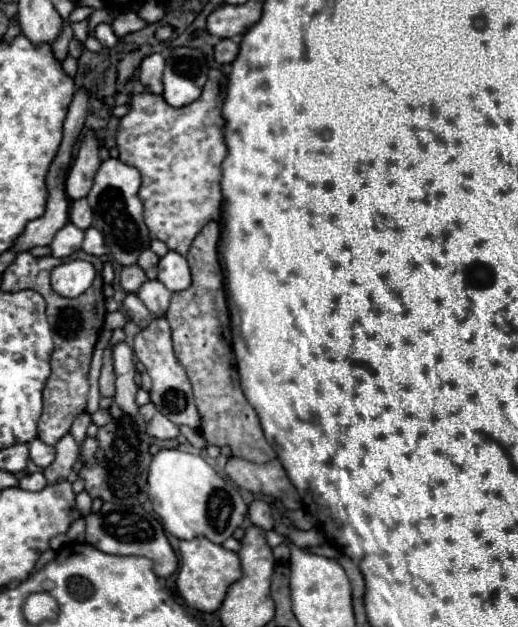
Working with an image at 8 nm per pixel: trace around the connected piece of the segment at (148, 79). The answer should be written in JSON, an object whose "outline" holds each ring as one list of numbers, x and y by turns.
{"outline":[[154,53,146,57,140,65,140,83,146,87,146,91,160,95,162,93,162,71,164,71,164,57,160,53]]}

